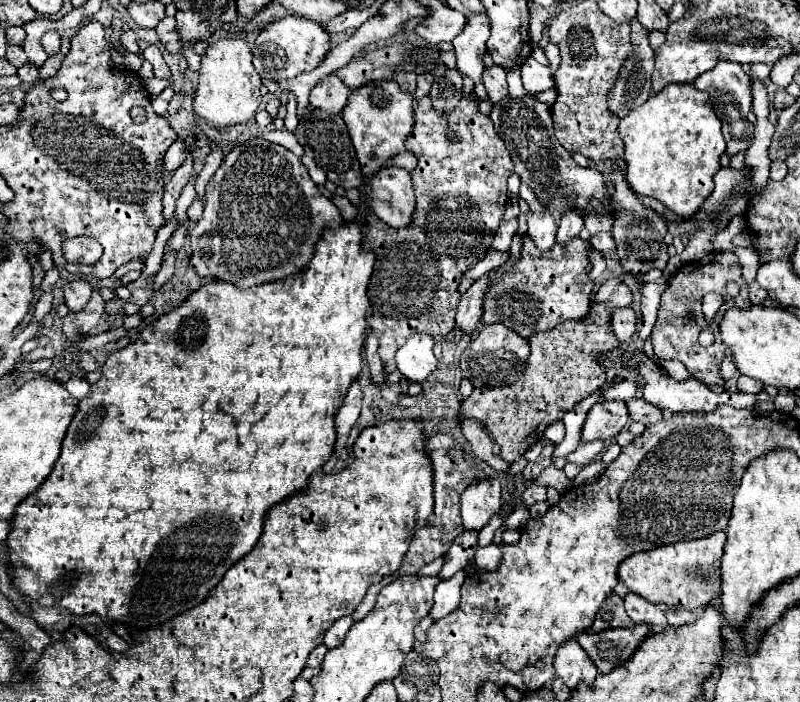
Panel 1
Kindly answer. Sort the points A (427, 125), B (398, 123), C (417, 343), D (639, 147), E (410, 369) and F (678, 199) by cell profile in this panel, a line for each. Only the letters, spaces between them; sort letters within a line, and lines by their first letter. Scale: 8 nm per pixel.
A
B
C E
D F

